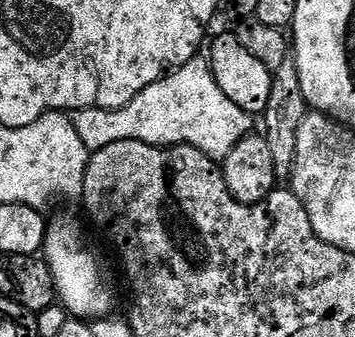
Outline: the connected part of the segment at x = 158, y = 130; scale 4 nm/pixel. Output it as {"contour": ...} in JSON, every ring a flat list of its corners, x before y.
{"contour":[[204,57,169,71,124,107,113,111,87,107,71,112,70,118,89,153,106,149,106,145,114,145,114,141,142,141,151,147,193,147,217,161,223,161,230,149,249,135,254,123,253,116,238,109,238,105,218,89]]}

